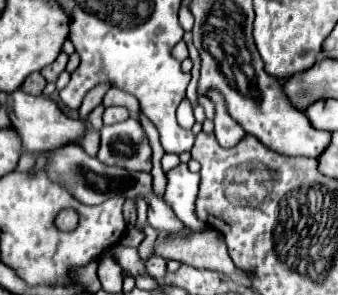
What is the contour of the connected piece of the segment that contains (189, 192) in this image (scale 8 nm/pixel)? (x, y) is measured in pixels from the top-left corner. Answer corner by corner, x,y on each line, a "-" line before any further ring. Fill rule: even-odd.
178,164
166,176
168,176
168,186
164,198
174,208
174,214
180,218
180,222
184,222
184,226
190,228
192,232
210,230
208,224
196,218
196,194
198,194
200,176
192,174
186,164

